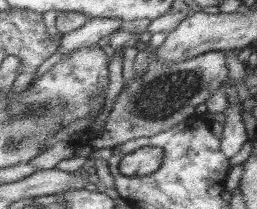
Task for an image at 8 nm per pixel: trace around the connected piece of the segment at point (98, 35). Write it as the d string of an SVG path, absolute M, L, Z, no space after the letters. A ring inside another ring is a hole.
M90 19L82 28L64 33L59 46L61 56L64 58L73 50L80 50L87 46L96 46L98 40L110 36L122 26L122 19Z

